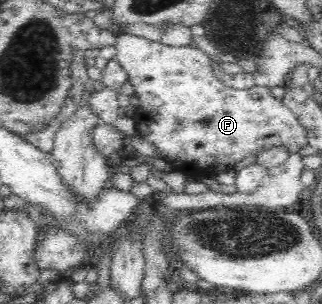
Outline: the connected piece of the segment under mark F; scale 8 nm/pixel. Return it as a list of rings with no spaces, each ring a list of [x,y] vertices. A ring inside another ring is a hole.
[[[130,34],[118,36],[114,45],[117,50],[115,58],[128,73],[130,84],[138,96],[139,106],[132,112],[137,134],[156,148],[162,164],[175,168],[185,177],[198,180],[200,176],[210,178],[228,172],[236,162],[274,146],[289,154],[300,152],[306,146],[306,129],[283,99],[273,96],[270,87],[255,84],[248,89],[236,89],[220,82],[222,79],[214,72],[214,61],[208,57],[204,47],[160,44]]]

